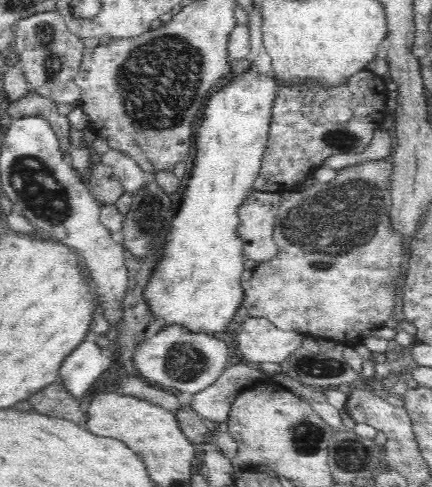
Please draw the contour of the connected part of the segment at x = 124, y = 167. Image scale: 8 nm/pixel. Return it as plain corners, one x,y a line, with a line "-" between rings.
115,149
103,153
100,163
112,168
115,177
123,184
127,193
139,191
147,182
154,179
154,173
141,170
129,155

